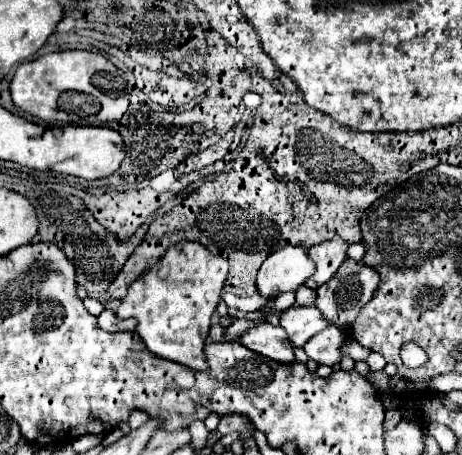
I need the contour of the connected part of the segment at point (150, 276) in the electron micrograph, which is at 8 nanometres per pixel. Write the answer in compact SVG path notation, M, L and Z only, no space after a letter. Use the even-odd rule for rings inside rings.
M184 240L180 250L170 246L152 270L130 284L116 314L138 320L136 334L154 356L200 372L206 368L204 340L210 330L210 318L220 302L226 274L228 262L222 256L210 254L200 242Z

